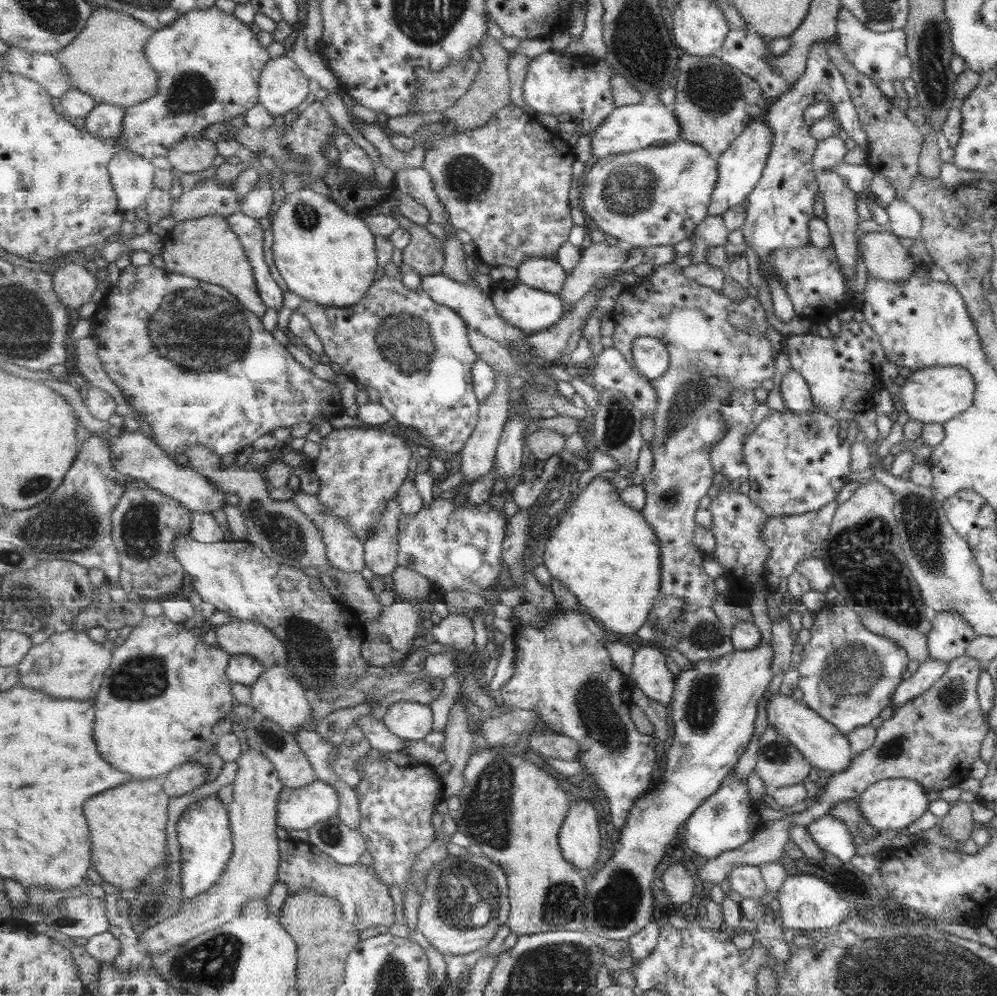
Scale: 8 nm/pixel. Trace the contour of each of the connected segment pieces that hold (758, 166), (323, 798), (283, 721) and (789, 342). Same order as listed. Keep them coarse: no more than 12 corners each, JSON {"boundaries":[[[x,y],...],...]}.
{"boundaries":[[[750,120],[717,157],[707,215],[754,189],[771,153],[766,120]],[[315,781],[284,787],[279,826],[309,830],[338,816],[338,791]],[[290,668],[251,685],[254,710],[296,736],[314,728],[307,691]],[[869,323],[787,336],[812,406],[843,425],[872,409],[885,353]]]}

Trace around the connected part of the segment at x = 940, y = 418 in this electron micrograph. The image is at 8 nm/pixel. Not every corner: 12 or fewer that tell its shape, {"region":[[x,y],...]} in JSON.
{"region":[[960,366],[911,371],[899,387],[909,419],[944,423],[971,406]]}

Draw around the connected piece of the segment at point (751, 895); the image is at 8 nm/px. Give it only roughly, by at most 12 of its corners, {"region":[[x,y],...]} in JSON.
{"region":[[734,866],[724,888],[745,899],[768,891],[758,868]]}

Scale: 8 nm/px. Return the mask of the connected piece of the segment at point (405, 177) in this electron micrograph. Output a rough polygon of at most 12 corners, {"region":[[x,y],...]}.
{"region":[[406,168],[395,173],[395,193],[411,194],[445,225],[450,214],[429,172]]}

